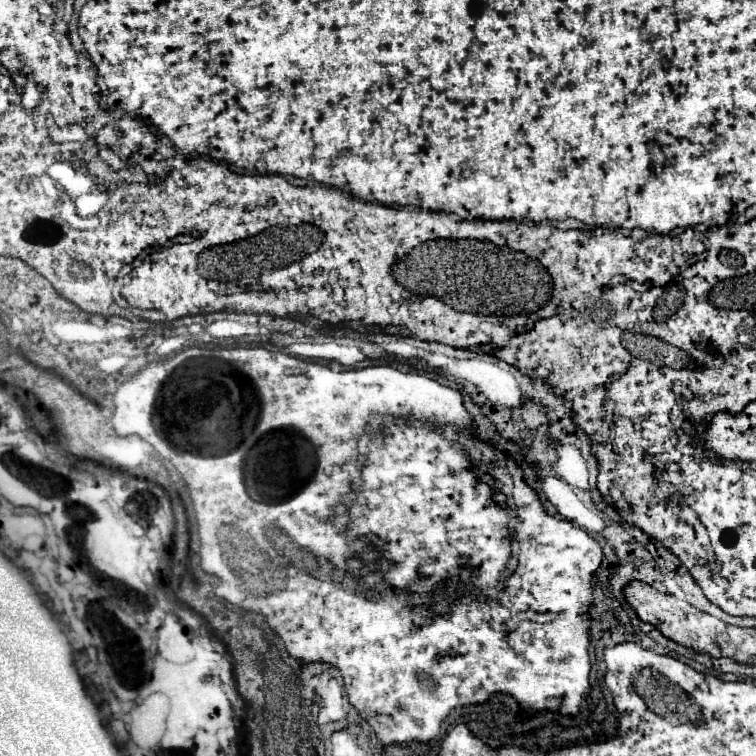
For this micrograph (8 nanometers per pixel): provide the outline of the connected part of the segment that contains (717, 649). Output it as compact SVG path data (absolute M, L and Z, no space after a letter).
M632 580L624 586L622 590L626 602L632 606L632 610L638 614L638 618L642 622L648 622L652 626L656 626L666 638L682 644L682 646L688 646L688 648L694 648L696 652L706 652L714 658L722 658L722 656L728 656L728 658L734 658L738 662L738 644L740 644L740 628L736 626L730 626L698 608L694 608L692 604L688 604L686 600L680 600L680 598L674 598L670 594L662 594L658 592L656 588L652 588L650 584L646 582L640 582L640 580Z

